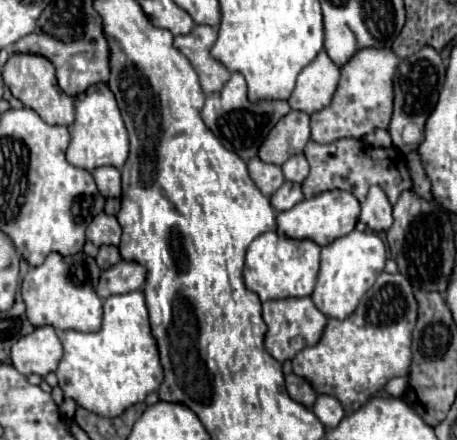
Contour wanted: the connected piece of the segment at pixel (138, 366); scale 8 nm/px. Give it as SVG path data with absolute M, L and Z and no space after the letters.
M142 291L108 297L104 301L100 331L60 331L60 341L64 345L64 357L56 369L58 385L64 391L64 397L74 399L76 405L96 415L118 417L130 405L144 401L164 379Z

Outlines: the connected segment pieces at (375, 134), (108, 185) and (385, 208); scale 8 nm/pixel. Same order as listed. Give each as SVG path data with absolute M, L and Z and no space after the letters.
M374 129L372 133L368 133L364 137L364 141L368 145L372 145L372 147L390 147L392 145L392 139L390 139L390 135L388 135L386 129Z
M98 167L94 169L94 179L96 179L96 185L100 189L100 193L110 199L110 197L120 197L120 171L116 167Z
M374 185L370 187L364 203L362 203L362 213L360 221L366 223L372 231L388 231L392 225L392 203L384 195L384 191Z

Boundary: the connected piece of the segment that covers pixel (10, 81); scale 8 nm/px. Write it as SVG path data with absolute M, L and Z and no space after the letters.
M12 53L2 69L4 85L10 89L10 93L22 101L24 107L34 109L40 119L44 119L48 125L70 125L74 123L74 99L60 91L56 83L56 71L54 65L44 59L42 55L32 53Z

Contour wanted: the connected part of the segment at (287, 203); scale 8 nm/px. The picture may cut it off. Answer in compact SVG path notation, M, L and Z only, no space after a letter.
M286 181L286 183L272 195L270 203L272 203L272 207L274 207L276 211L286 211L286 209L292 209L296 203L300 203L302 199L304 199L304 195L302 195L300 183L290 183L290 181Z

